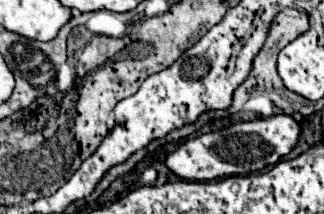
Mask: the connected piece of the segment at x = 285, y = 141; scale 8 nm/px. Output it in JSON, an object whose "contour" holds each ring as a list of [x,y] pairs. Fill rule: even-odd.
{"contour":[[[290,116],[258,118],[252,122],[238,122],[216,132],[208,132],[186,140],[164,160],[170,172],[184,180],[214,180],[234,174],[260,172],[266,166],[274,166],[286,156],[300,138],[300,126]]]}

